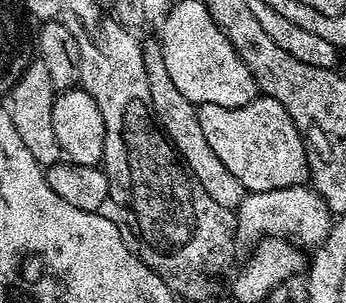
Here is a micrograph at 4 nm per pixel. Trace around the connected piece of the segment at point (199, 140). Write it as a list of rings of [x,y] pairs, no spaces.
[[[145,40],[143,46],[146,83],[150,83],[151,107],[157,125],[168,136],[168,142],[175,147],[176,154],[180,156],[184,166],[192,172],[194,179],[202,183],[202,191],[206,191],[206,195],[210,195],[210,199],[214,199],[218,207],[239,210],[241,203],[244,202],[246,191],[242,183],[238,183],[238,179],[234,179],[232,172],[222,164],[222,159],[214,155],[210,143],[206,143],[206,135],[202,135],[202,123],[198,123],[197,106],[193,105],[190,99],[186,99],[186,95],[182,95],[178,87],[174,87],[170,79],[170,71],[166,71],[166,59],[162,59],[159,40]]]

